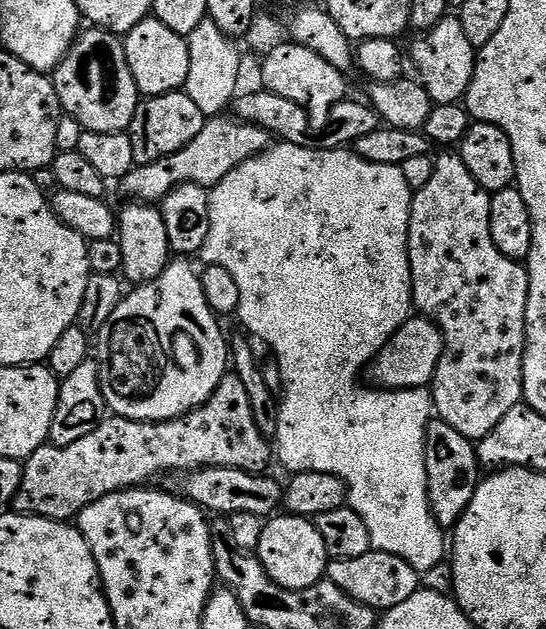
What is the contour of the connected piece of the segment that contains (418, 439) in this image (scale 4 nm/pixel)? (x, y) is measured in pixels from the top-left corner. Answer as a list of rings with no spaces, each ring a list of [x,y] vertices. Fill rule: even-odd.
[[[277,142],[268,150],[260,152],[255,158],[251,158],[247,162],[243,162],[243,166],[235,166],[235,170],[231,170],[231,174],[227,174],[227,178],[223,178],[223,182],[219,182],[209,194],[211,202],[211,230],[207,230],[207,242],[203,242],[199,256],[205,259],[206,265],[214,264],[223,270],[227,270],[227,274],[231,274],[231,278],[235,278],[235,286],[239,286],[239,306],[236,315],[241,316],[241,324],[246,328],[244,331],[257,332],[251,335],[249,333],[247,342],[251,346],[251,352],[254,354],[258,363],[264,363],[269,356],[269,348],[273,351],[273,356],[277,359],[277,368],[281,371],[281,380],[285,383],[285,393],[280,393],[279,407],[277,409],[277,434],[275,437],[275,456],[281,459],[281,464],[286,468],[286,473],[295,472],[318,472],[319,474],[335,474],[335,478],[339,478],[347,486],[349,498],[348,507],[354,508],[359,514],[359,518],[363,518],[363,522],[367,522],[367,530],[371,530],[371,542],[373,548],[379,552],[387,554],[395,554],[399,558],[408,560],[410,566],[419,574],[426,574],[432,568],[437,568],[441,564],[441,559],[447,556],[447,532],[446,529],[440,528],[437,519],[433,516],[433,511],[429,505],[429,483],[427,482],[427,462],[425,461],[425,439],[427,438],[428,421],[434,419],[435,409],[433,407],[433,394],[429,388],[412,388],[411,390],[399,390],[398,392],[390,392],[388,390],[378,390],[376,387],[368,386],[364,388],[357,379],[363,376],[363,373],[372,364],[373,359],[379,354],[379,350],[383,350],[383,346],[387,346],[387,342],[399,330],[399,326],[403,326],[403,322],[407,322],[413,307],[413,287],[411,286],[411,262],[409,261],[409,219],[411,218],[411,206],[413,205],[414,189],[407,186],[407,178],[403,178],[403,170],[395,166],[375,166],[375,162],[367,162],[363,158],[359,158],[356,151],[346,150],[344,148],[336,148],[335,150],[311,150],[303,146],[295,146],[294,144],[286,144]]]

